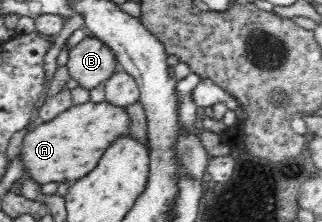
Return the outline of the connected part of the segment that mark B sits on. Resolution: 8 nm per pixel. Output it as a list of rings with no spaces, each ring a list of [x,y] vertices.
[[[87,34],[82,41],[69,50],[66,67],[70,71],[70,77],[78,81],[80,87],[88,90],[98,86],[100,82],[106,82],[116,72],[116,55],[104,41]]]

